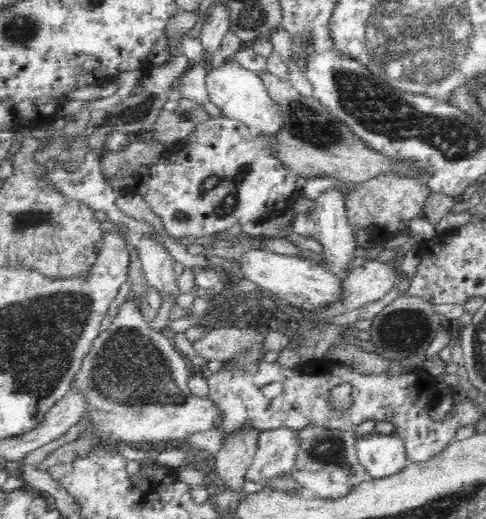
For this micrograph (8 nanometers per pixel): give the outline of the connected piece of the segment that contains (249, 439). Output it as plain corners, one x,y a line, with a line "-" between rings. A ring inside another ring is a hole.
244,423
228,434
222,449
214,453
215,472
227,488
237,490
239,495
244,492
241,487
245,473
252,465
263,431
264,429
254,427
251,423

